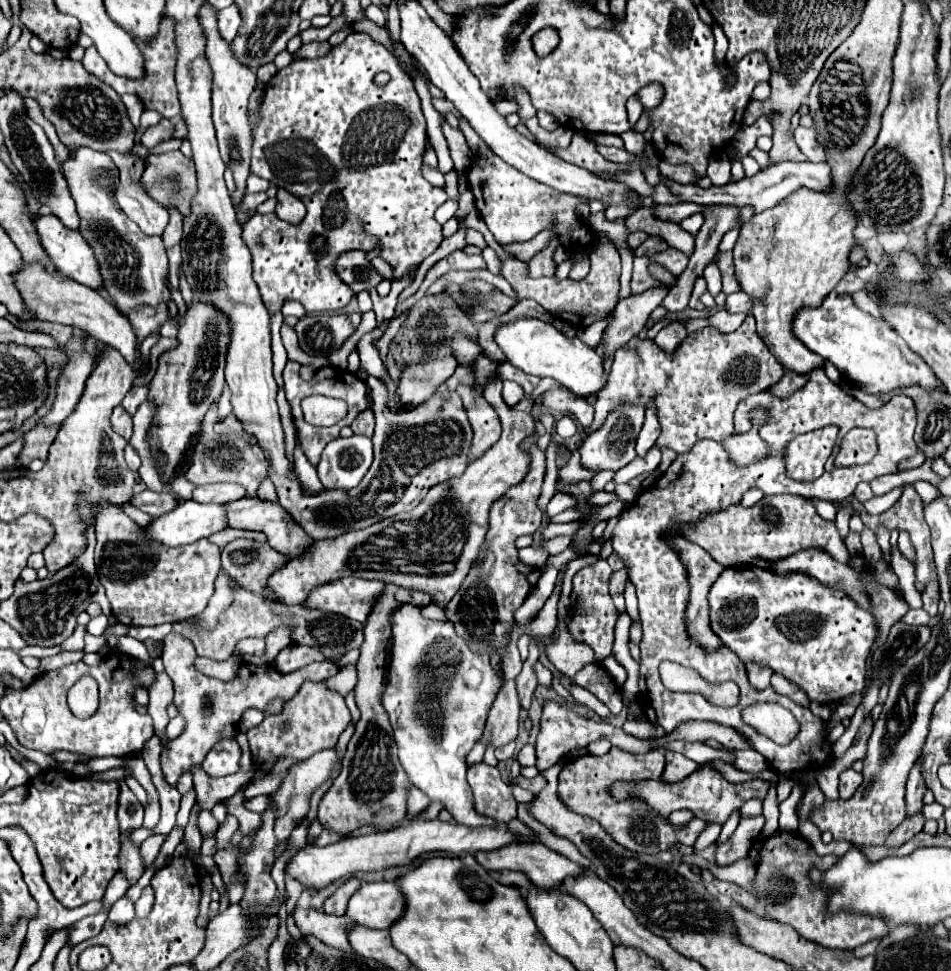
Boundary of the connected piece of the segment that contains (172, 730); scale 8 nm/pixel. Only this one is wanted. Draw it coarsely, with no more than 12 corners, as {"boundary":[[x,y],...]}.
{"boundary":[[180,715],[168,723],[168,737],[176,739],[186,729],[186,719]]}

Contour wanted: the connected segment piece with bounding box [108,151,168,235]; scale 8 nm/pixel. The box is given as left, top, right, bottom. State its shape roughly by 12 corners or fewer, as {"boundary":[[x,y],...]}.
{"boundary":[[108,151],[114,197],[146,235],[162,235],[168,211],[140,183],[146,159]]}

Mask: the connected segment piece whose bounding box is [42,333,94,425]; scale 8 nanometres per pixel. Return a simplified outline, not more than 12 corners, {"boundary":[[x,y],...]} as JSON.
{"boundary":[[78,333],[68,343],[70,361],[42,425],[62,423],[74,411],[94,357]]}

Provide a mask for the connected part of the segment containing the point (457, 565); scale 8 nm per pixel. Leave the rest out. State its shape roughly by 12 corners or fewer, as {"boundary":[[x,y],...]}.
{"boundary":[[484,399],[500,441],[412,511],[272,575],[288,605],[356,575],[444,607],[484,543],[488,511],[530,467],[530,413]]}

